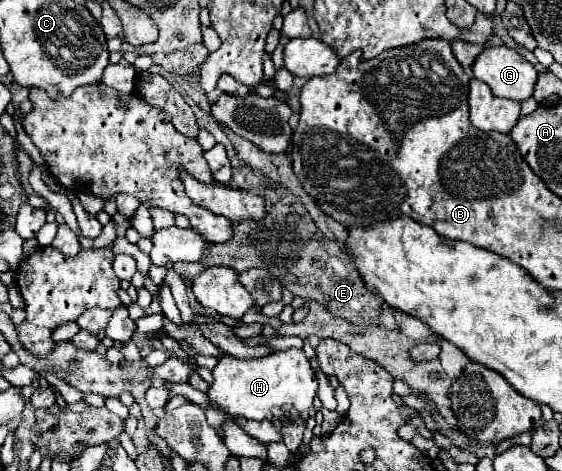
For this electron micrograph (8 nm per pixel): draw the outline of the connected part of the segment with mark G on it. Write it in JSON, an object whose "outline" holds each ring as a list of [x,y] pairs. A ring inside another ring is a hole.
{"outline":[[[506,46],[486,48],[472,66],[474,78],[486,82],[494,96],[524,102],[534,94],[538,72],[530,62]]]}

